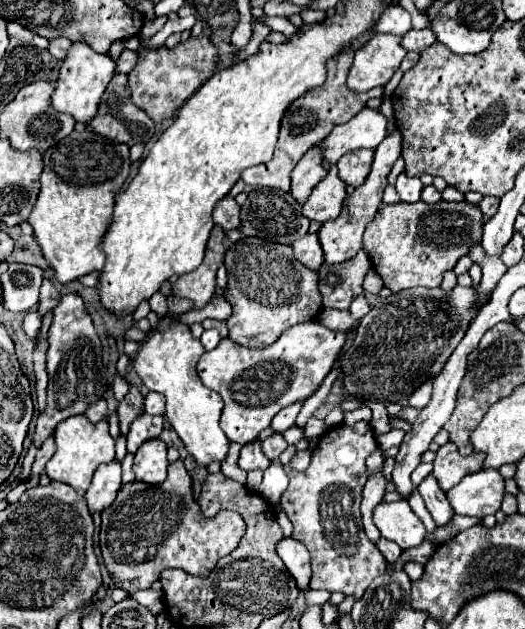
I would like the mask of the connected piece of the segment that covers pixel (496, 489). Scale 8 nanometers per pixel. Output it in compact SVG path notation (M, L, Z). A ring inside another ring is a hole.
M483 469L465 475L459 485L447 491L449 503L457 515L485 517L501 509L505 495L505 479L497 469Z

